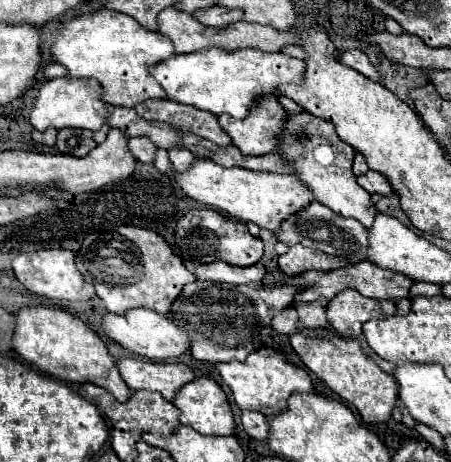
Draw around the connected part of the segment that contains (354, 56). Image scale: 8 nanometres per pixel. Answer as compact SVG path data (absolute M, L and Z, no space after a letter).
M355 48L355 50L345 50L343 56L341 56L341 62L343 62L345 66L349 66L349 68L361 72L363 76L371 78L373 82L381 82L379 70L371 64L371 60L367 58L365 52L361 52L361 50L357 50L357 48Z

